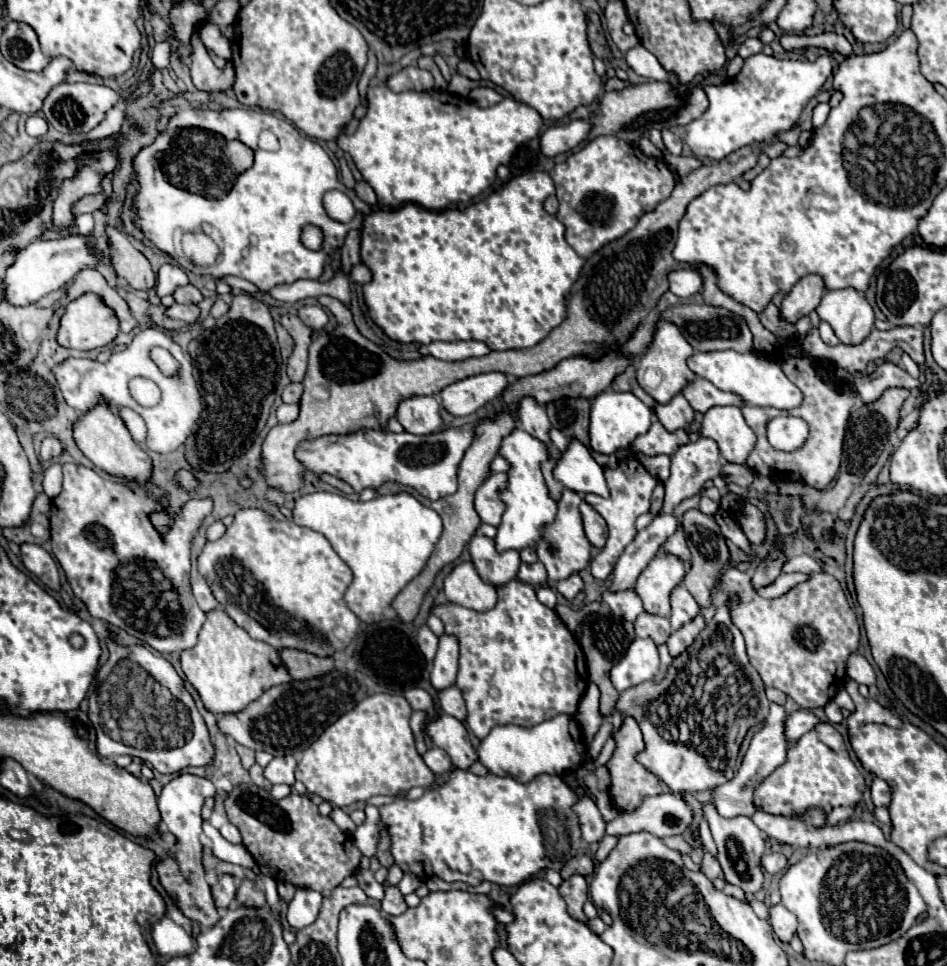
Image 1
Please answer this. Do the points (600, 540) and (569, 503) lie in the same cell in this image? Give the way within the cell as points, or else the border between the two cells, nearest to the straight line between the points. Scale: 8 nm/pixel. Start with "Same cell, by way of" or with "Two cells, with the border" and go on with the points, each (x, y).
Two cells, with the border (583, 501), (580, 504), (581, 519), (584, 525), (585, 535), (588, 537), (588, 540), (593, 544), (594, 550)

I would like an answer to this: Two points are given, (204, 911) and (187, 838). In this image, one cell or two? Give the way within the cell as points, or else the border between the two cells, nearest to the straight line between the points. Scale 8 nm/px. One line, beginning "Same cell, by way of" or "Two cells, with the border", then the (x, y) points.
Same cell, by way of (199, 890)

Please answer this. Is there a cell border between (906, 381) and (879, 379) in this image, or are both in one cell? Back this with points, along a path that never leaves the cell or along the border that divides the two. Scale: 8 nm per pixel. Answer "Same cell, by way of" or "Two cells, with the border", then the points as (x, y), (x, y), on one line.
Same cell, by way of (892, 380)

